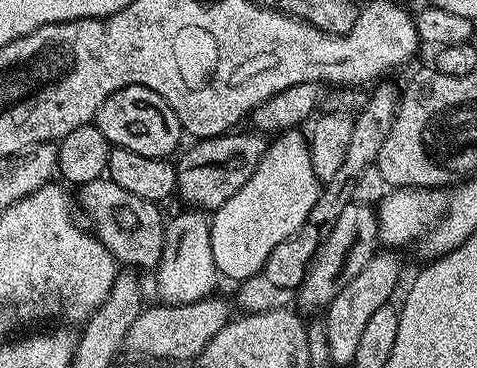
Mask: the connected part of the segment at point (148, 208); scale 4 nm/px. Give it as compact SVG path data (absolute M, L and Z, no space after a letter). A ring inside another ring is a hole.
M104 176L78 187L77 206L80 211L83 209L87 213L86 221L93 227L95 237L105 244L105 248L109 248L116 263L123 265L124 262L127 265L124 267L147 272L154 271L159 265L163 251L165 214L159 211L162 209L156 203L141 200L141 196L133 196L133 192L120 188L118 184L113 184L111 178Z

